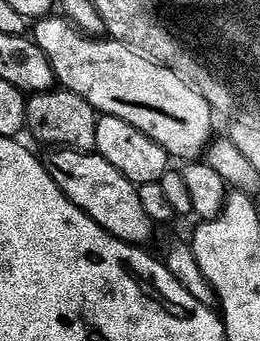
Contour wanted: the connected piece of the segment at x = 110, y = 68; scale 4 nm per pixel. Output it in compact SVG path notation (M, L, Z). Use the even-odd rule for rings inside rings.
M44 16L34 26L33 41L49 60L56 83L62 89L77 92L77 96L89 100L99 114L129 120L133 128L161 144L172 159L195 160L206 151L213 138L211 106L168 68L114 38L84 34L62 16Z

